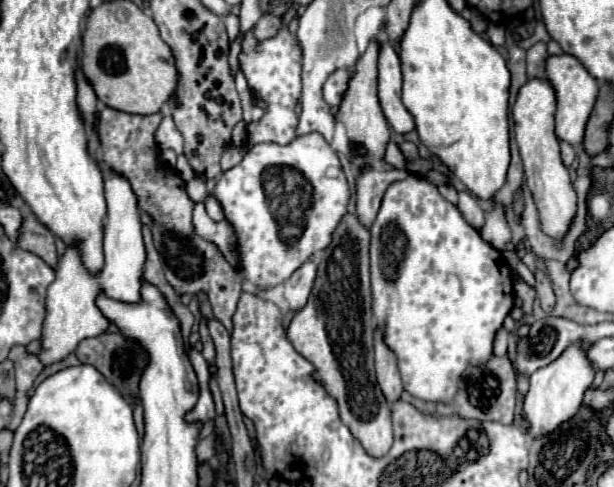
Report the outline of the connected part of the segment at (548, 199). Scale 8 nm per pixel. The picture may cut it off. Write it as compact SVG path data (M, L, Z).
M532 78L518 90L512 116L514 116L514 132L520 148L520 156L524 162L524 174L528 188L532 190L534 202L540 212L542 230L548 236L562 238L576 214L576 192L572 188L566 166L560 160L558 138L554 134L554 112L556 112L556 92L546 78Z

